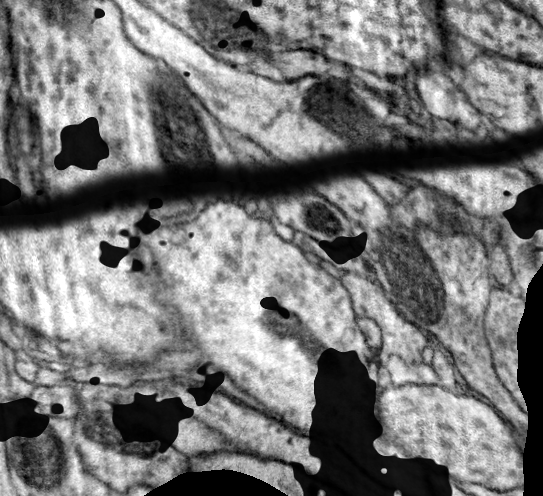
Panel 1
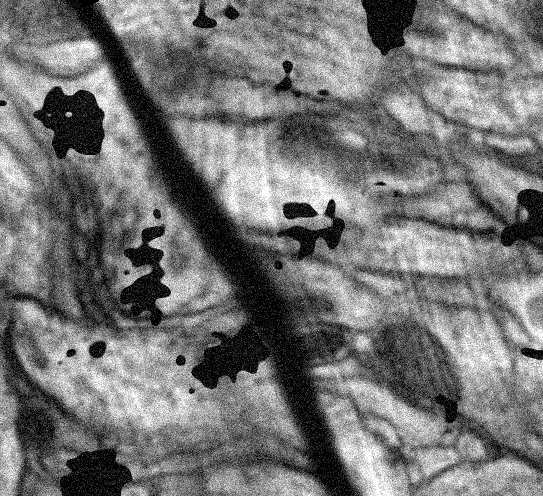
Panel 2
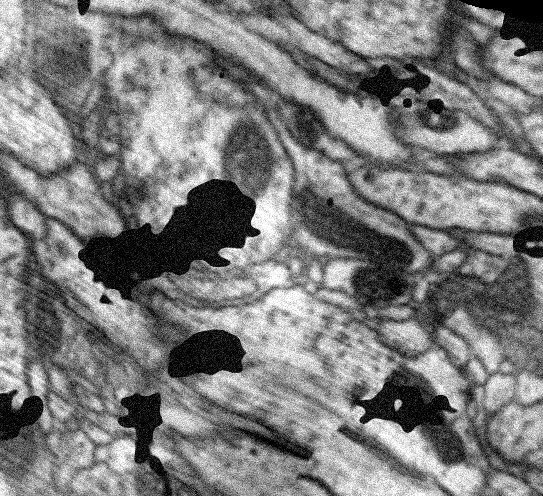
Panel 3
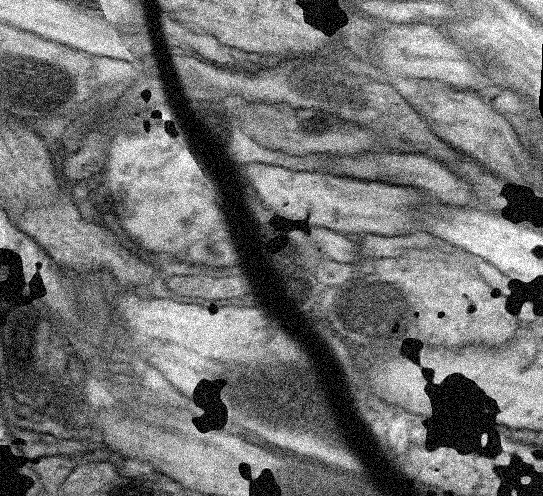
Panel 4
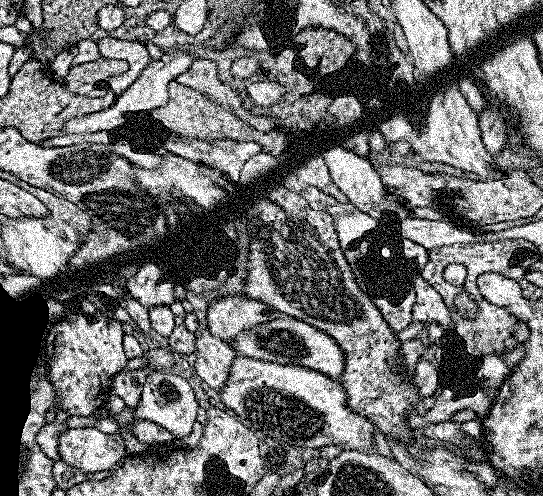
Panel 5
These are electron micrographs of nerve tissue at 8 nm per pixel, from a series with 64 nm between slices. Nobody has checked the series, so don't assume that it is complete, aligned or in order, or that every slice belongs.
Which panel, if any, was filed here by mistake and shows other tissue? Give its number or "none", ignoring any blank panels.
5

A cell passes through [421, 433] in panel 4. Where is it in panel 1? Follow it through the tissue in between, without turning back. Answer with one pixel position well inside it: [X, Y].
[440, 366]

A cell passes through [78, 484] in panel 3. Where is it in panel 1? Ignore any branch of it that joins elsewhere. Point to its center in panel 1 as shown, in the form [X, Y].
[42, 462]

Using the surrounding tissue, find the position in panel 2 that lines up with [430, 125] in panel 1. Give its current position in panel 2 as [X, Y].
[407, 143]

